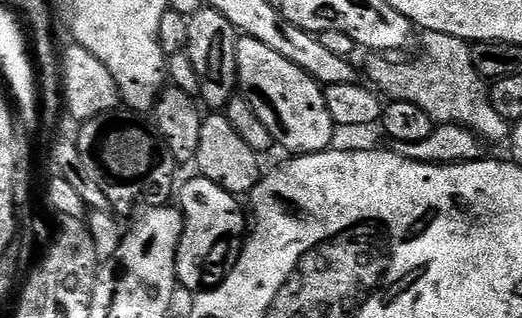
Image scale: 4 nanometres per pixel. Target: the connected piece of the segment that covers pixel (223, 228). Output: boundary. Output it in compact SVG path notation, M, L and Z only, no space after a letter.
M194 175L178 190L178 204L183 211L183 230L181 239L177 247L177 275L178 284L183 285L190 291L195 291L204 284L203 268L207 265L207 260L211 257L211 252L222 243L226 237L231 237L234 233L242 234L248 228L249 217L243 214L243 205L238 196L225 187L213 183L207 177Z

